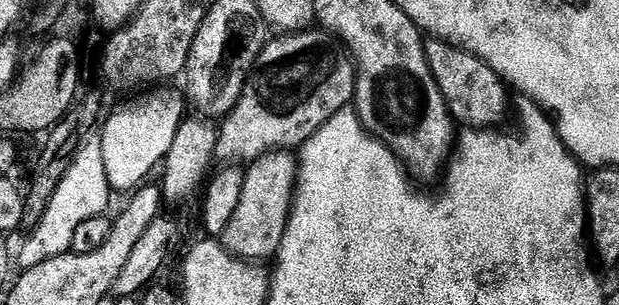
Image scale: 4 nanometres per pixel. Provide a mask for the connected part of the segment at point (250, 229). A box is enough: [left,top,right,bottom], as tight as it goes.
[222,151,298,263]

